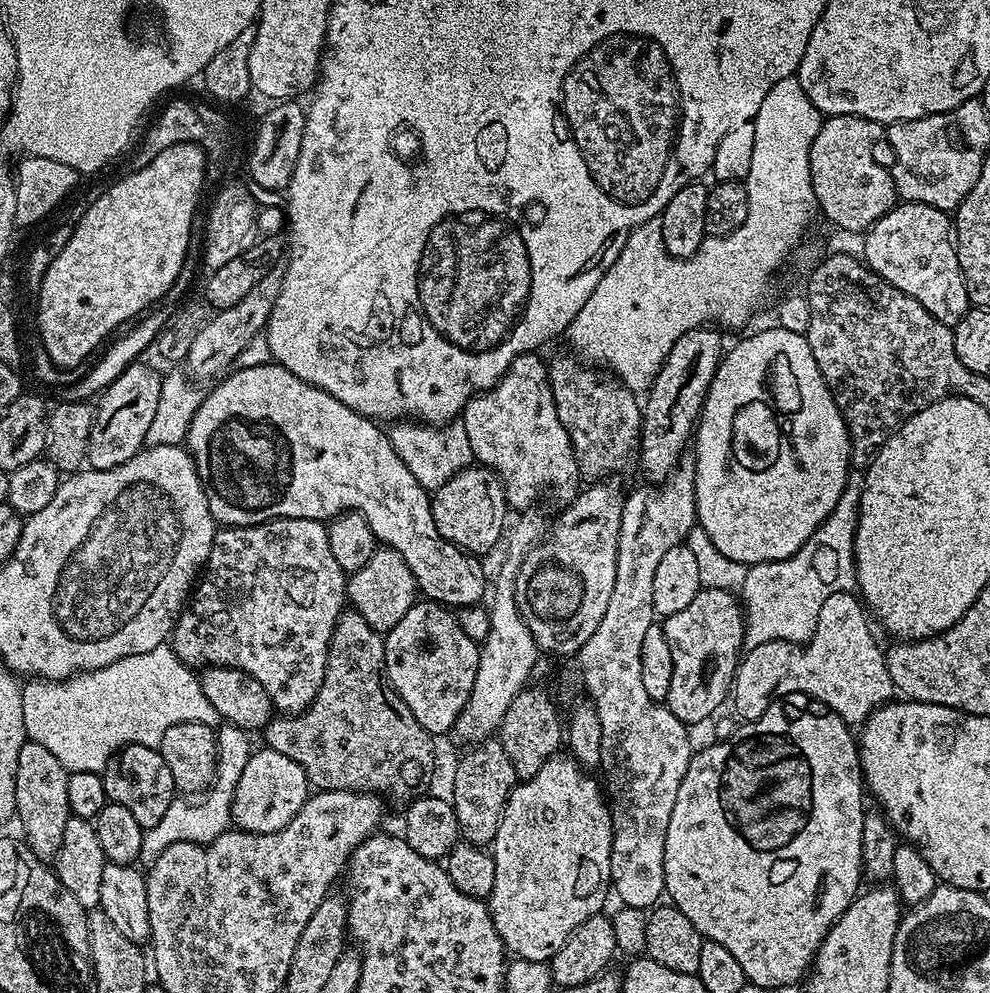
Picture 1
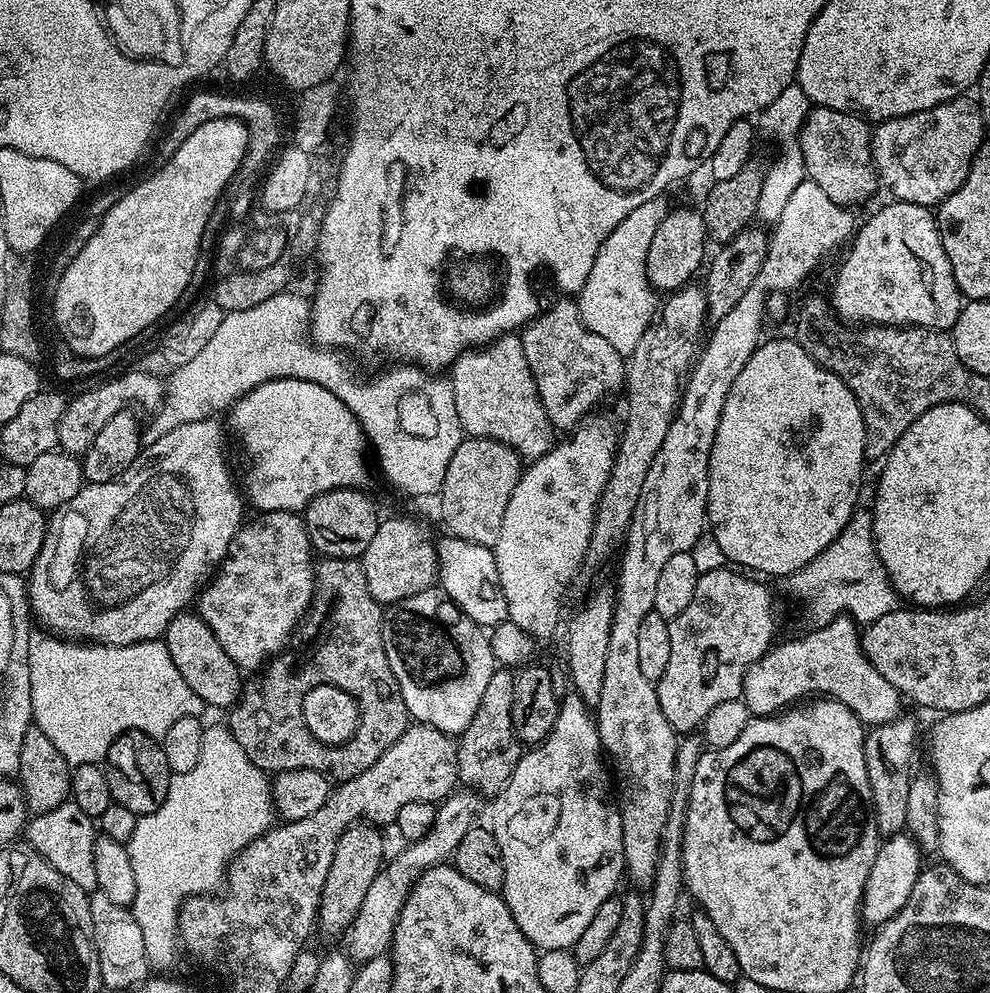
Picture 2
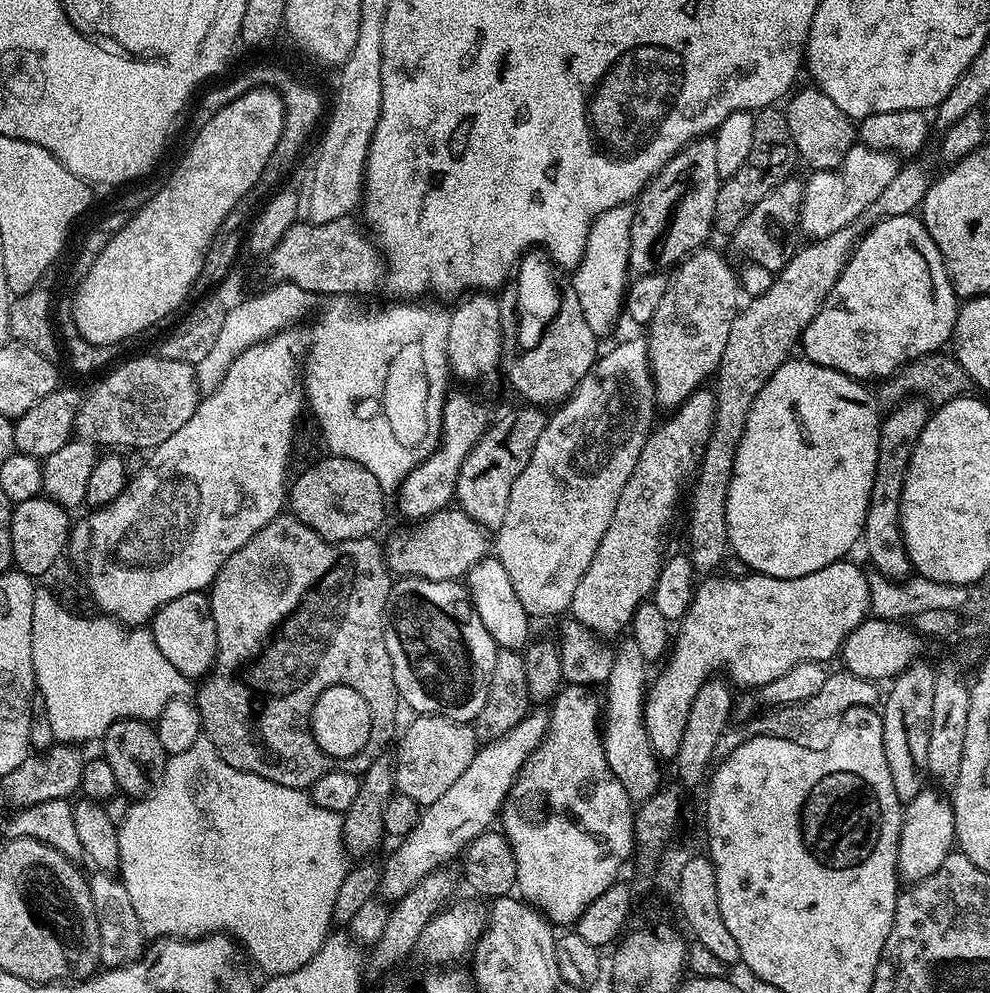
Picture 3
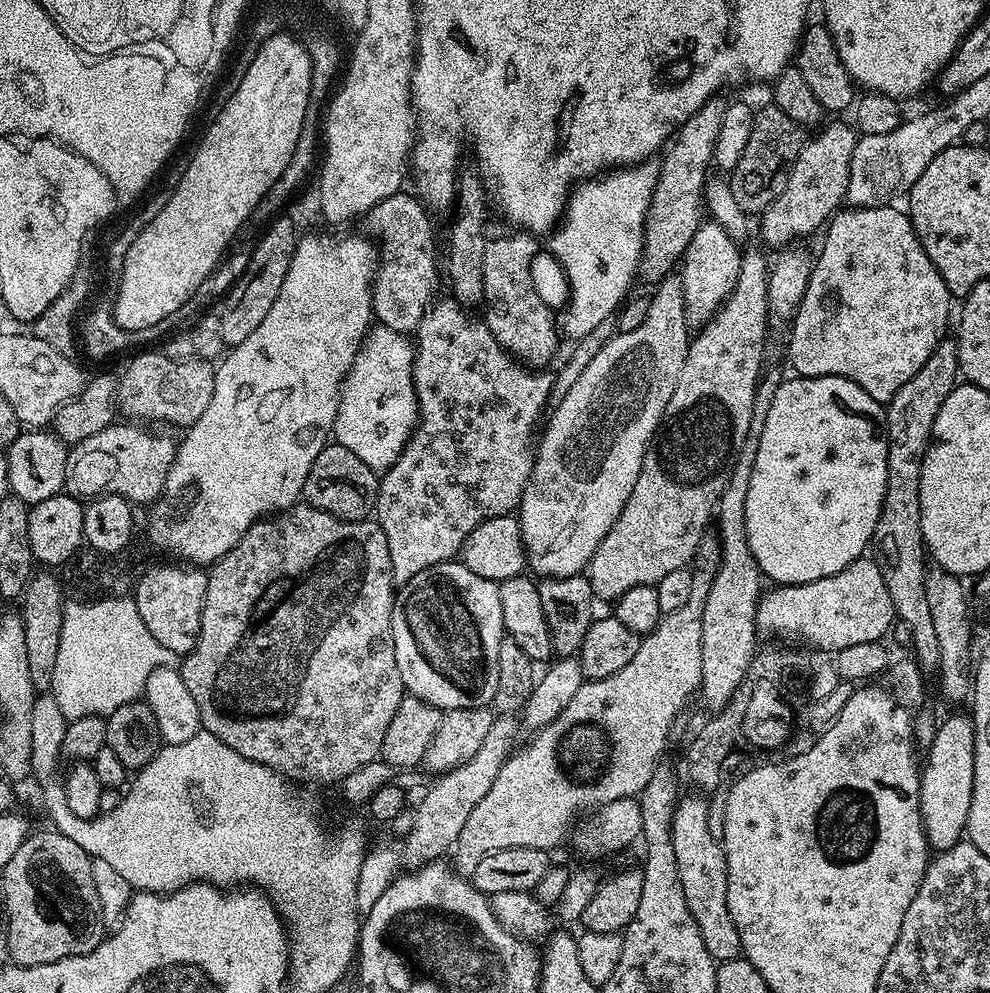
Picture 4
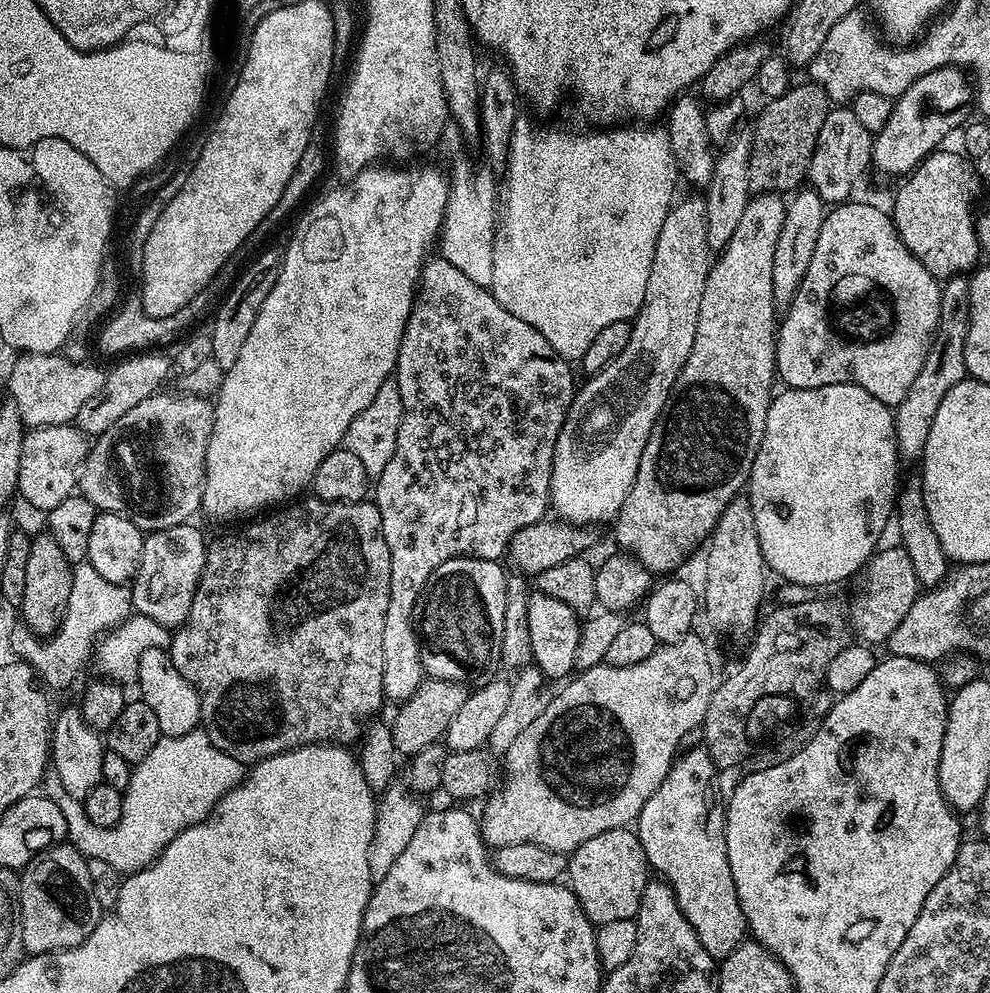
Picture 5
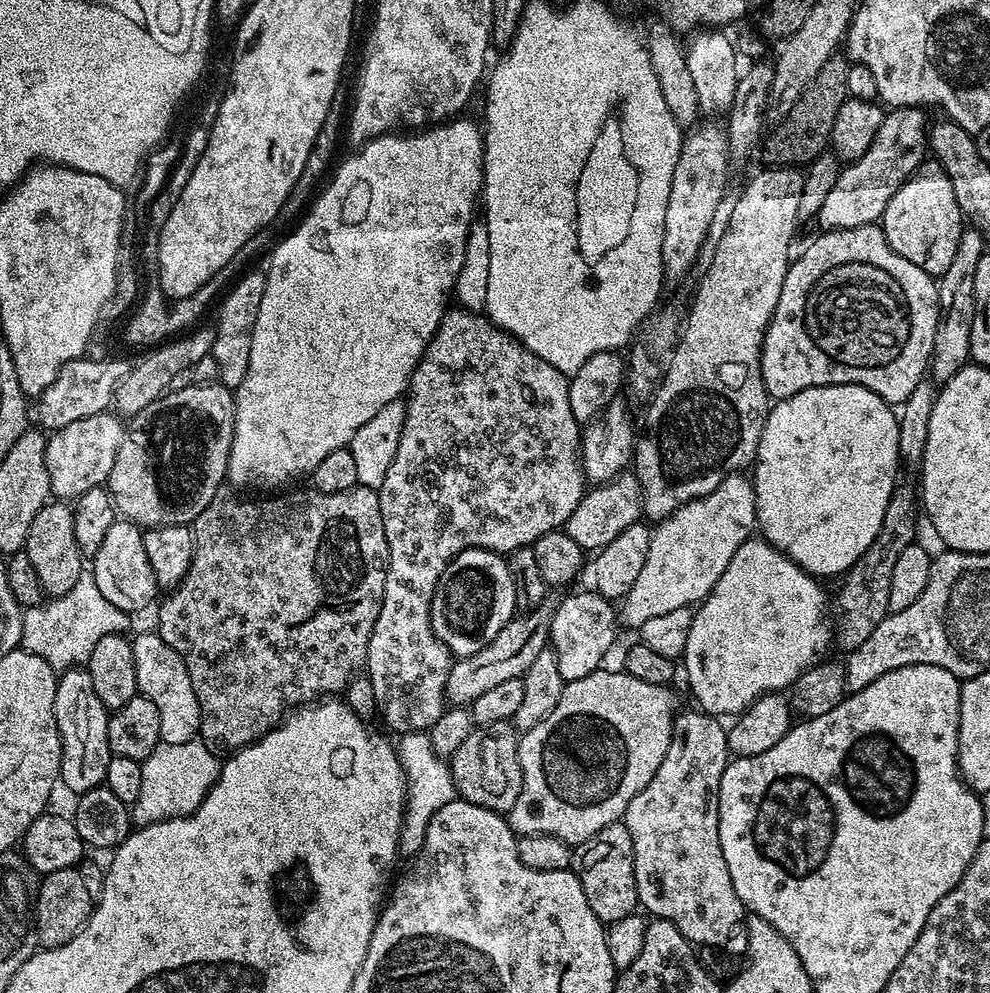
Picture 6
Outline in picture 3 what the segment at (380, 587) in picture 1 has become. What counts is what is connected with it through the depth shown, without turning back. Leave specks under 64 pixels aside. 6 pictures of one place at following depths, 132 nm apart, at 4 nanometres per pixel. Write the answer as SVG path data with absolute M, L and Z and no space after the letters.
M456 506L441 509L409 528L412 528L409 532L398 533L386 544L386 563L400 578L421 576L431 580L460 580L490 552L489 533Z

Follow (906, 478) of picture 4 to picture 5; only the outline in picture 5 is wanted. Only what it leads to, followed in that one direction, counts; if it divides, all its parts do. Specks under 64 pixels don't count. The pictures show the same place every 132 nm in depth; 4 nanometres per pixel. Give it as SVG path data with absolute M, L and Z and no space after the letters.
M949 276L943 281L940 289L940 313L938 326L932 339L930 350L926 354L926 362L914 378L914 386L902 398L900 404L895 405L892 421L896 435L896 451L901 457L919 461L924 455L926 438L930 438L930 426L934 426L934 414L938 414L938 406L942 406L942 398L950 394L958 382L967 376L966 358L966 330L970 330L970 286L968 276Z

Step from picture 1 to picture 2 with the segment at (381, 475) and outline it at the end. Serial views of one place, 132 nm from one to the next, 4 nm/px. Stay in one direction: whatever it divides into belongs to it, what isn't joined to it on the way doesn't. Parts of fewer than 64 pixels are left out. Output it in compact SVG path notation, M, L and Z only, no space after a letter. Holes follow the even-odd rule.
M278 378L277 380L271 380L270 382L262 382L258 386L254 386L252 390L250 390L246 395L240 397L239 400L236 401L235 404L232 405L230 411L227 413L228 416L228 424L227 427L230 429L232 427L232 432L234 435L237 436L238 439L240 439L240 448L242 451L244 451L244 460L246 463L248 463L248 469L244 472L244 488L242 484L242 496L245 501L249 505L252 504L254 507L256 507L255 511L257 513L261 512L295 512L297 514L303 513L304 509L308 507L308 504L311 500L313 500L314 497L316 497L318 494L326 494L330 490L334 490L335 488L359 488L363 489L365 487L364 483L368 480L368 460L370 464L370 456L369 453L366 451L366 441L364 438L364 431L362 430L362 426L358 422L358 418L354 418L354 414L344 402L334 394L330 394L330 390L326 390L326 386L322 386L318 382L306 382L305 380L299 380L298 378ZM445 535L444 540L437 539L436 567L438 569L439 587L448 595L475 624L481 626L495 626L508 619L508 607L506 598L502 594L502 586L498 578L498 566L496 565L495 551L487 544L471 544L465 540L459 540L456 536Z

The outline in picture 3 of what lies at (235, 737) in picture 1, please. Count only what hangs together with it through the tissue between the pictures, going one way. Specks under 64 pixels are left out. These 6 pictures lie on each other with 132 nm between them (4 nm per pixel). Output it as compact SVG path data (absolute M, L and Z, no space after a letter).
M200 735L198 742L194 742L194 746L190 746L190 750L182 750L182 754L174 754L169 756L166 766L164 767L164 773L160 779L159 784L156 785L155 790L150 795L137 799L135 803L131 805L126 814L126 818L118 825L118 854L120 855L120 866L118 869L118 875L121 880L124 881L126 886L126 894L130 894L130 903L134 905L134 914L138 914L138 922L140 923L140 931L148 938L175 938L178 940L198 940L206 936L213 934L231 934L241 945L242 943L248 947L248 952L252 955L252 960L265 972L265 977L273 977L278 975L290 974L291 971L296 971L302 966L306 966L308 962L316 954L318 954L321 946L326 942L329 933L333 931L334 923L332 921L332 915L334 914L334 902L337 901L338 890L342 887L343 879L346 878L350 869L350 856L344 849L343 842L343 820L344 817L341 813L334 810L326 810L322 806L318 806L312 801L311 795L305 789L291 788L290 786L278 786L278 782L270 782L266 778L262 778L258 774L250 774L249 772L243 772L238 770L234 766L230 766L223 760L218 754L218 750L214 746L214 742L210 742L205 735Z

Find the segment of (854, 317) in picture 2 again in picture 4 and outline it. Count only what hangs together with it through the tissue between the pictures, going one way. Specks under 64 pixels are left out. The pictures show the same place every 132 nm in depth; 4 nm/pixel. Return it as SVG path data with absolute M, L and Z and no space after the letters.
M848 206L828 221L824 245L815 253L805 296L790 321L792 333L788 336L788 360L796 376L841 376L862 386L870 398L883 405L926 366L926 358L945 339L944 331L950 328L948 307L954 303L942 274L922 250L907 211L892 207Z

